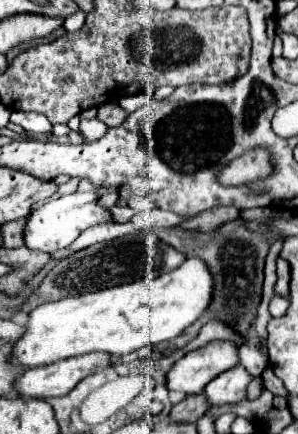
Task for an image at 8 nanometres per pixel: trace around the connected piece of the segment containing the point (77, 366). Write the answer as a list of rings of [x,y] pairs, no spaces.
[[[92,353],[56,361],[44,367],[32,367],[16,381],[16,393],[20,397],[40,397],[40,399],[60,397],[72,391],[84,377],[92,375],[92,371],[110,367],[112,363],[114,363],[112,355]]]

